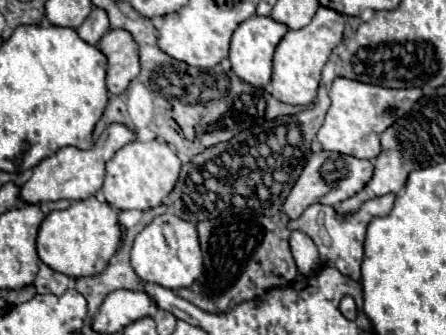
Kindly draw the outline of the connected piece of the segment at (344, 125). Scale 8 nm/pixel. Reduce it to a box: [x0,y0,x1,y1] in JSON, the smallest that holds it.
[318,78,424,160]

